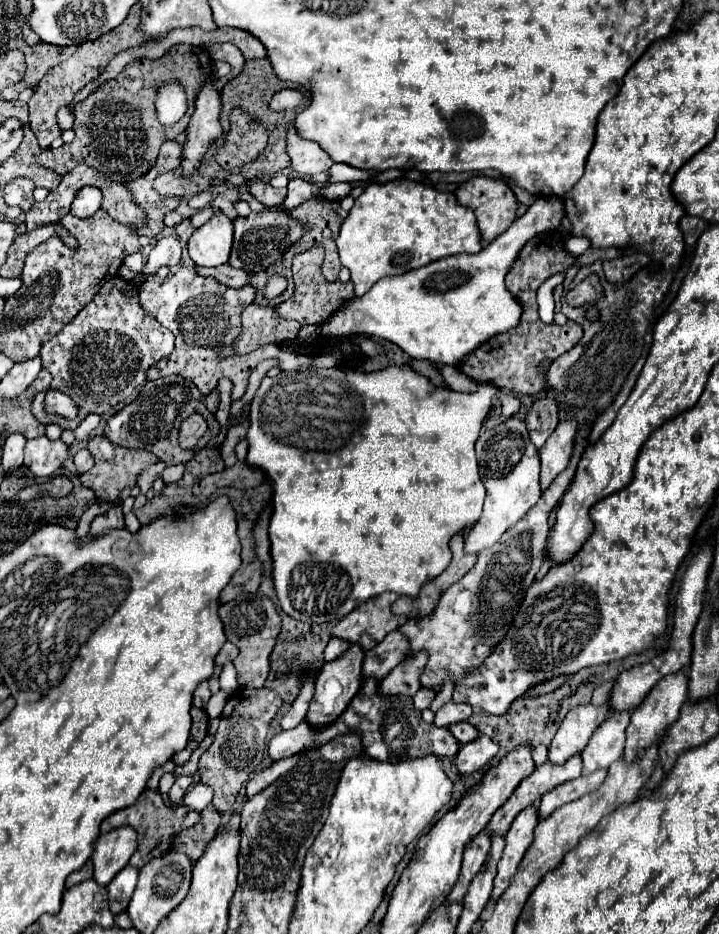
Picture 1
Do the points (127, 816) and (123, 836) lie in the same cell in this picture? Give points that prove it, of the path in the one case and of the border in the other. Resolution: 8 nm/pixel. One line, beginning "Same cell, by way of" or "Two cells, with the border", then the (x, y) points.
Two cells, with the border (101, 834), (113, 831), (118, 827), (133, 827), (137, 831), (137, 842), (139, 842), (138, 850)

